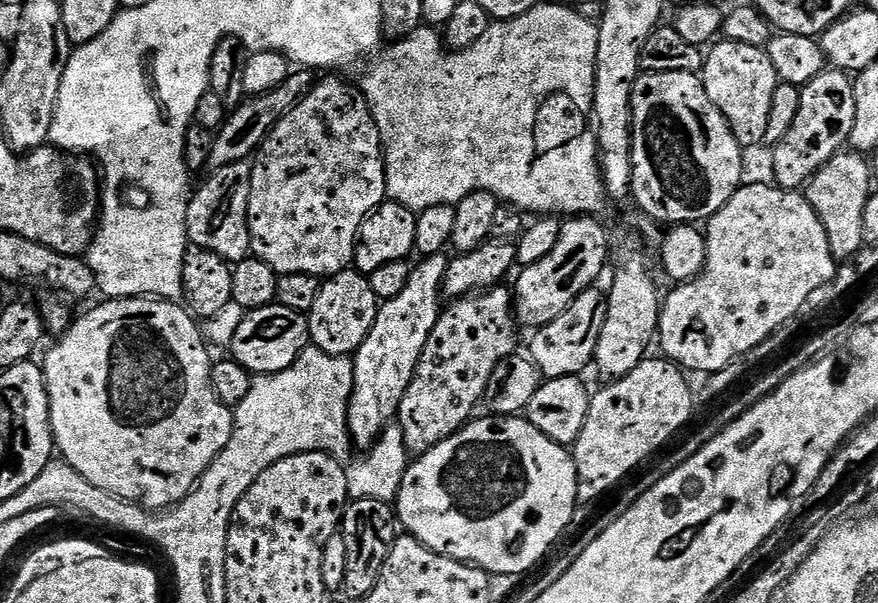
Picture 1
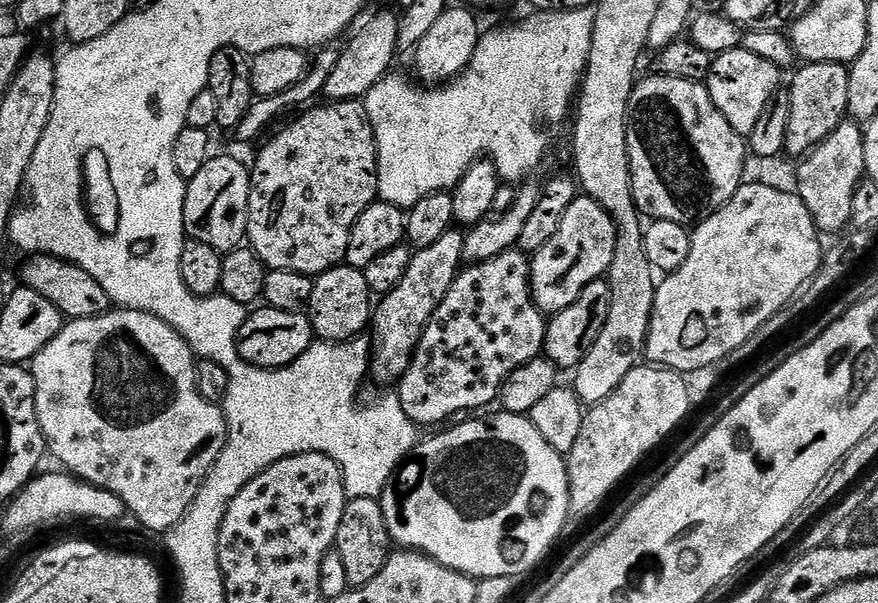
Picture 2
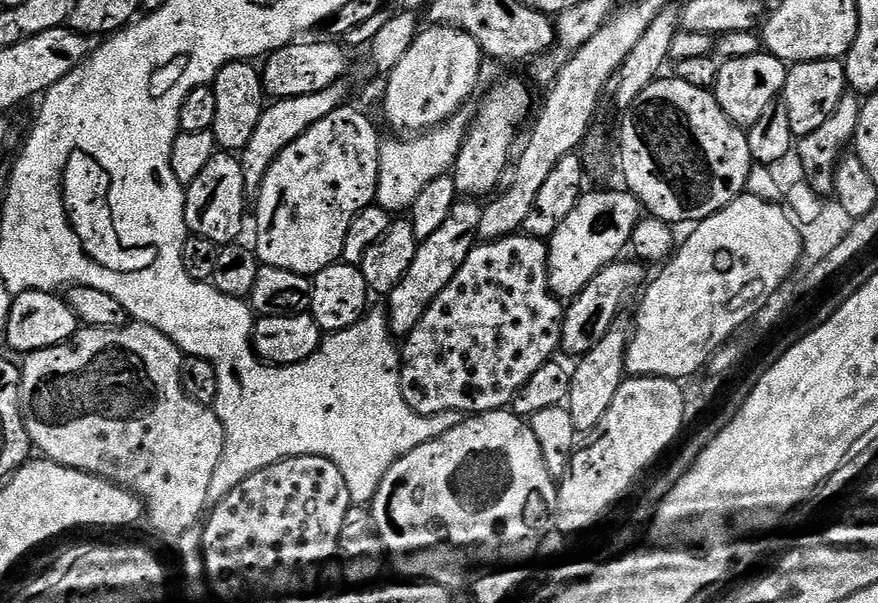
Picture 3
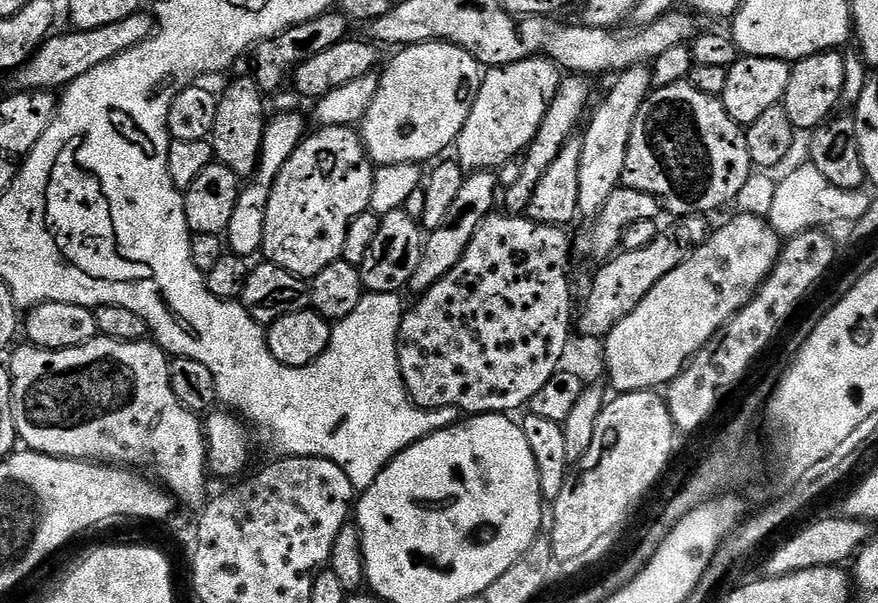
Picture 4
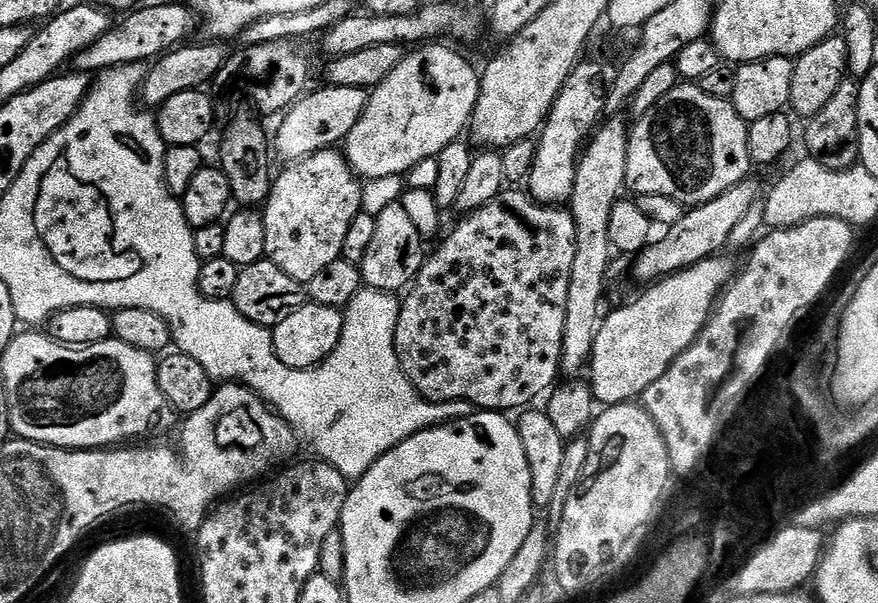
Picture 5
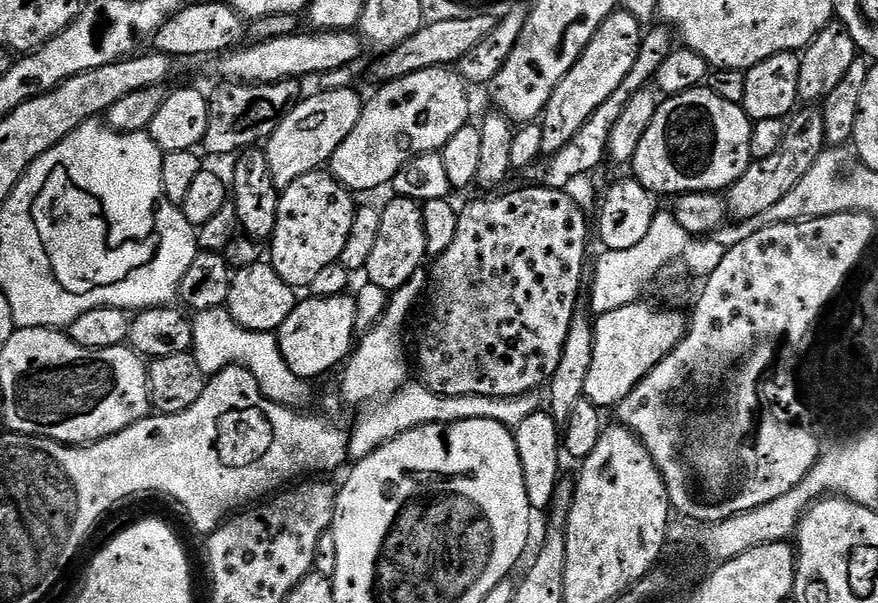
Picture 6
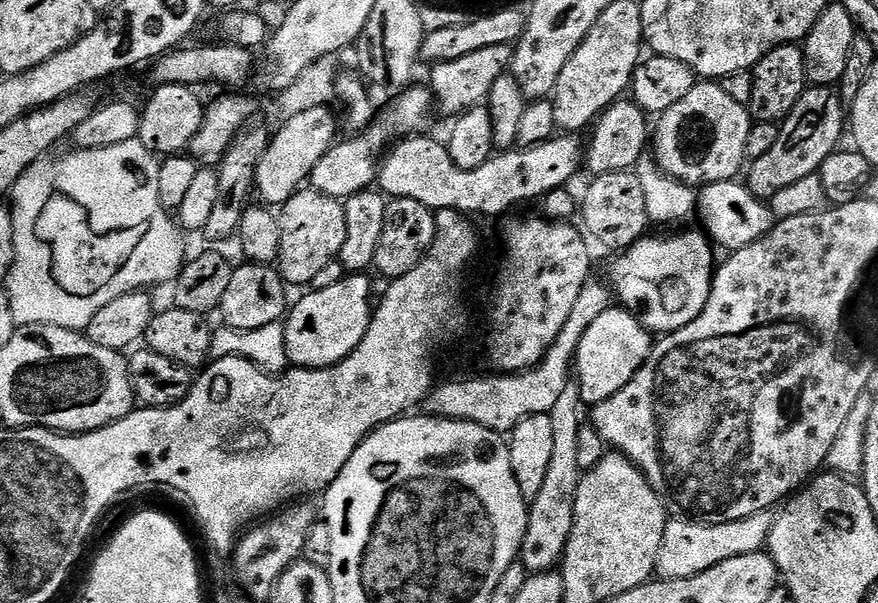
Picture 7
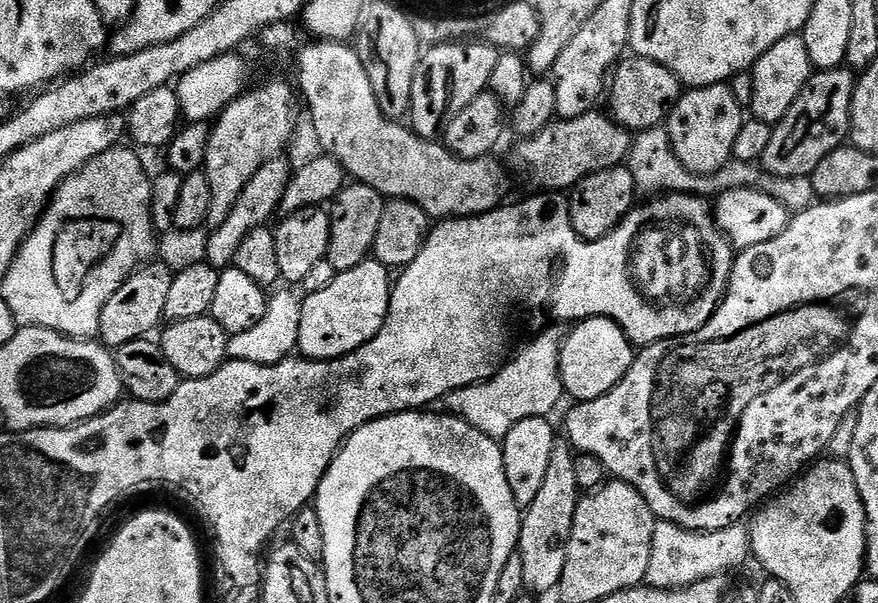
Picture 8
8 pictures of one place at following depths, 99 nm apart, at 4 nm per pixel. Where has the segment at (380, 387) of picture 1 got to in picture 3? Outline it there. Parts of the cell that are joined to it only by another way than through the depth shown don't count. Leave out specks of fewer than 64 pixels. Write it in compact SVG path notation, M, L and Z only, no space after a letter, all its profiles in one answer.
M472 198L457 199L454 210L450 210L450 218L446 218L446 222L442 222L442 226L436 233L430 234L430 238L417 243L410 270L406 270L402 282L398 282L398 286L394 286L394 290L386 296L388 327L392 329L393 337L407 337L414 326L418 326L422 314L426 314L434 298L438 298L438 294L450 286L450 278L454 278L462 262L466 262L470 250L478 243L478 222L482 222L481 205Z

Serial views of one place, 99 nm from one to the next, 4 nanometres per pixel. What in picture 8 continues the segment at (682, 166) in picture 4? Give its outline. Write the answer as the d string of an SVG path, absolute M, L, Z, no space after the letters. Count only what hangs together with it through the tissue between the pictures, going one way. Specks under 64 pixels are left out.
M727 83L711 84L685 91L669 112L666 127L681 162L698 174L710 176L733 159L745 119L745 109L740 107L738 98L734 98L731 87Z

